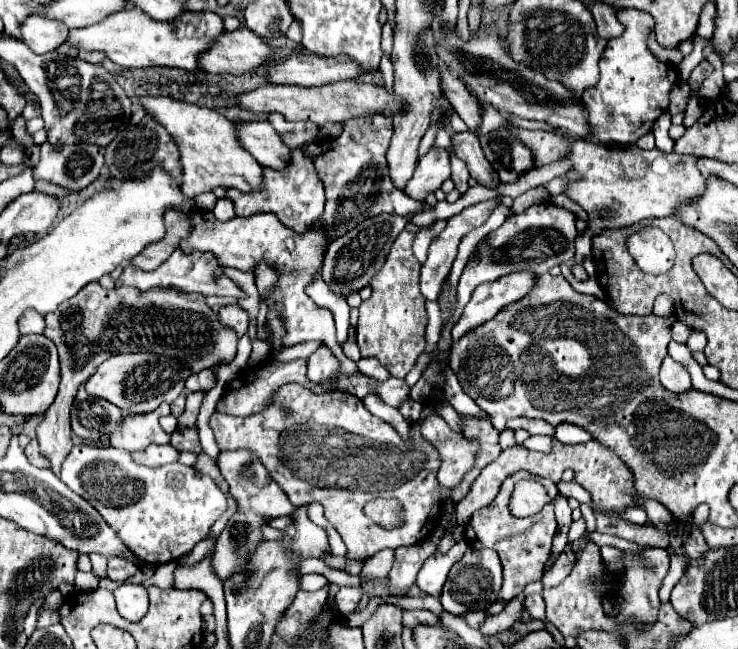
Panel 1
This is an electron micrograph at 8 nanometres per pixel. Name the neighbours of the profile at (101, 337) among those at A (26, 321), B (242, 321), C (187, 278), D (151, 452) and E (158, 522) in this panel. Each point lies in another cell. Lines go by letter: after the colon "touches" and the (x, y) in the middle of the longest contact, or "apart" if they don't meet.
A: touches (44, 322)
B: touches (226, 325)
C: touches (161, 286)
D: apart
E: touches (64, 459)

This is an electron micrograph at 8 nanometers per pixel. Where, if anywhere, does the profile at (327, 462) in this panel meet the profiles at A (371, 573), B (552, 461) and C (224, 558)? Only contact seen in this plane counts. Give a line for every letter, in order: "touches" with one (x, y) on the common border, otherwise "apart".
A: touches (380, 550)
B: touches (478, 475)
C: touches (267, 471)

